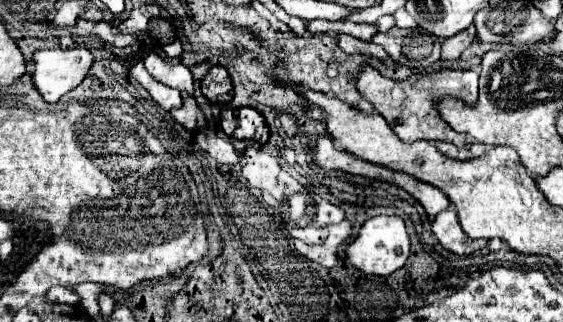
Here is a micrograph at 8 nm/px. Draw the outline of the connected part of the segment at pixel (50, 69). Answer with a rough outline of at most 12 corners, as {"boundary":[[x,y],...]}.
{"boundary":[[85,47],[35,51],[33,83],[57,103],[89,73]]}

